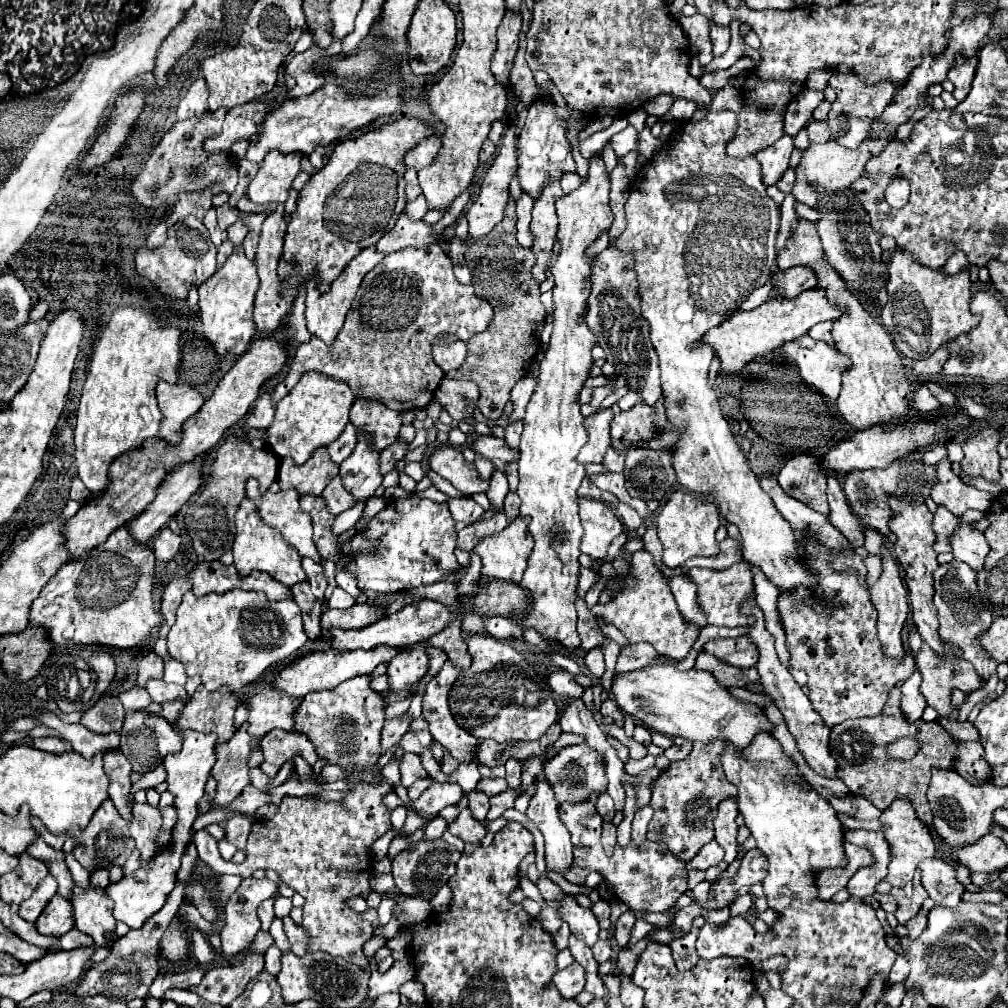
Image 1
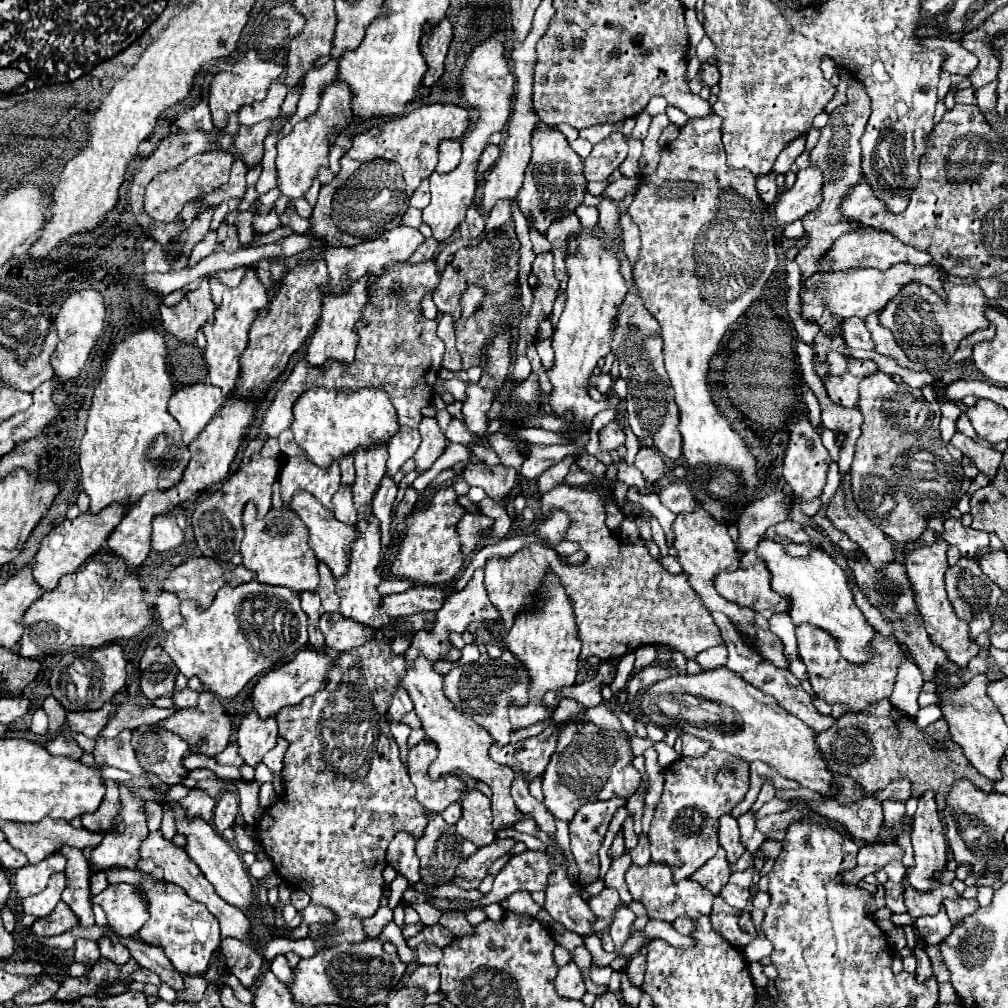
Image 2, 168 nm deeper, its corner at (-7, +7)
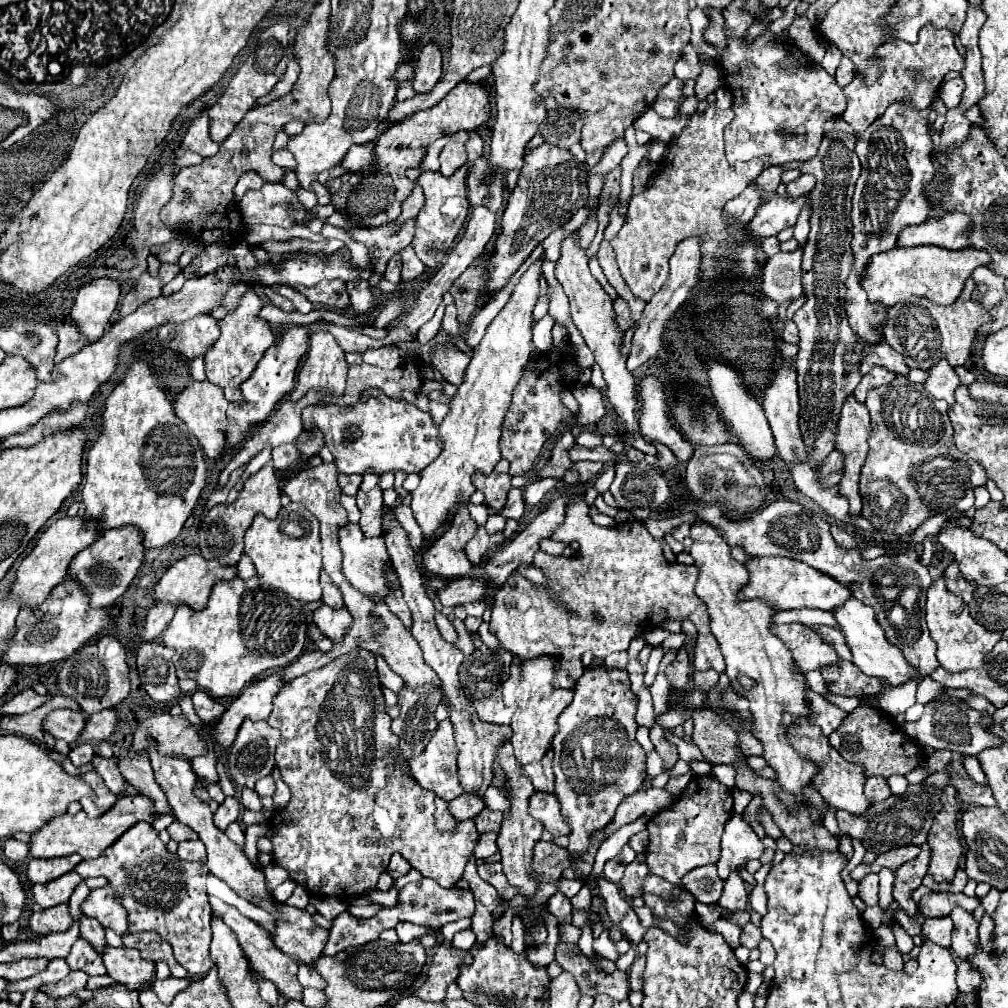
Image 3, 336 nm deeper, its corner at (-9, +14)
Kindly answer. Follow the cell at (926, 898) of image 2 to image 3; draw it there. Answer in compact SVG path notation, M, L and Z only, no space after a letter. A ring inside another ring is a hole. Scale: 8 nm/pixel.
M932 892L932 894L926 894L918 908L922 910L922 914L926 918L944 918L944 916L950 916L950 912L960 906L964 910L970 910L974 912L978 908L980 900L978 898L968 898L966 894L950 894L950 892Z

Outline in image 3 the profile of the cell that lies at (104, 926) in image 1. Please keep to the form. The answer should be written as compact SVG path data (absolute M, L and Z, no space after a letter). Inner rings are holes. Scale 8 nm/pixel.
M108 946L104 954L104 964L108 970L108 976L128 986L128 990L144 990L146 986L152 986L156 978L156 964L152 960L146 960L140 956L138 950L118 950Z

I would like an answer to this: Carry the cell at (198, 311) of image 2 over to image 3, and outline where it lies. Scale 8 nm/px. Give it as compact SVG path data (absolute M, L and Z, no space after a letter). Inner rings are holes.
M202 314L182 324L166 324L158 330L160 342L186 360L204 356L212 342L218 338L218 334L218 322L208 314Z

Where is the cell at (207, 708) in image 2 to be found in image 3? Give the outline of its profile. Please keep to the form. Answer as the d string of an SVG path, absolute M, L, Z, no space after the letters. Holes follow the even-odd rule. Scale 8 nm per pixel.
M158 714L148 720L142 720L132 734L132 750L148 750L148 738L154 738L156 750L164 756L180 756L192 760L194 756L206 754L204 740L184 716Z

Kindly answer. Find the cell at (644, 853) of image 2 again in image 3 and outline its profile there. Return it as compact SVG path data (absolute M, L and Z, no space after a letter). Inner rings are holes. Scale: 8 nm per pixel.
M632 862L626 866L624 876L620 880L620 890L624 892L624 898L632 900L636 896L642 896L642 886L644 886L644 876L648 874L648 866L642 862Z

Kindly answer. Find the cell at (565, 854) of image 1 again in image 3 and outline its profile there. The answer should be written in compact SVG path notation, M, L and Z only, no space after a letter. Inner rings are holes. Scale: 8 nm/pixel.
M556 892L556 894L548 900L548 912L554 914L560 924L572 920L572 910L574 910L574 908L572 908L570 900L568 900L562 892Z

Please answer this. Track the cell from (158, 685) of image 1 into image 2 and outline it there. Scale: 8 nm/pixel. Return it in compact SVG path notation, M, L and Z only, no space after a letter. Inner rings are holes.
M184 687L182 691L174 691L172 693L172 701L178 709L184 709L184 707L194 707L196 701L198 701L198 693L192 691L190 687Z

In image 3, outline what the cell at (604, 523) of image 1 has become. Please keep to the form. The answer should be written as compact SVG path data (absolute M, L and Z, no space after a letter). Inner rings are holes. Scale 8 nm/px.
M572 494L572 496L574 496L574 500L570 500L570 508L566 510L566 522L564 522L564 526L560 526L560 530L554 532L551 539L562 540L562 542L576 540L580 544L578 552L572 558L548 556L544 552L538 552L534 562L532 562L534 566L538 566L544 572L548 586L560 596L560 600L566 606L572 608L572 612L564 610L562 604L552 602L548 598L546 590L540 590L538 586L534 586L532 582L528 582L520 574L512 572L510 578L504 582L504 586L496 592L494 604L492 604L490 628L496 634L496 638L500 640L502 648L512 652L520 662L530 660L530 658L540 658L540 656L554 658L556 660L556 670L554 670L554 682L552 684L556 688L574 690L576 680L584 672L580 656L586 650L590 650L594 654L594 658L602 660L612 652L628 650L628 644L630 644L632 636L646 634L646 632L654 630L656 626L660 626L668 618L678 620L678 622L690 618L696 624L698 632L693 659L694 668L702 670L702 672L710 670L710 668L714 668L716 672L724 672L724 660L722 660L718 642L712 636L710 626L708 626L708 622L710 622L708 608L704 606L704 602L700 602L700 598L694 592L696 578L698 578L696 566L682 566L678 562L668 564L664 554L662 554L662 544L650 536L650 532L646 530L646 526L640 520L626 520L626 522L616 524L614 528L596 526L588 516L588 506L584 502L584 496L580 496L580 494L578 494L578 498L576 498L576 494ZM592 610L600 612L602 624L594 622Z

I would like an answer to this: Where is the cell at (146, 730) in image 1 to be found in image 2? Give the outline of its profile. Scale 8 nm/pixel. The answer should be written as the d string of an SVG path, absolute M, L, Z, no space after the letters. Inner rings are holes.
M156 723L140 725L132 731L132 747L142 769L154 773L162 783L174 785L186 775L180 761L188 753L188 745L176 733L168 733Z

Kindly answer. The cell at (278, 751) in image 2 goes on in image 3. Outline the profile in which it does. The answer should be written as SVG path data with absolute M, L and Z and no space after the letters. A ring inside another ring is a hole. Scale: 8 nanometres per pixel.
M274 768L272 770L272 776L274 776L274 780L276 780L276 794L274 794L274 808L276 810L284 810L284 806L288 804L288 800L290 800L290 790L288 790L288 786L280 780L280 774L278 774L278 770Z

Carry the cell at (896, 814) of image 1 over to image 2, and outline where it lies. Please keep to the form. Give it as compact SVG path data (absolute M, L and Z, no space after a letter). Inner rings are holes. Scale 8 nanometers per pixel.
M926 793L918 799L918 809L914 813L914 867L908 869L906 879L918 891L930 889L930 879L938 869L946 867L946 839L942 821L936 811L934 793Z

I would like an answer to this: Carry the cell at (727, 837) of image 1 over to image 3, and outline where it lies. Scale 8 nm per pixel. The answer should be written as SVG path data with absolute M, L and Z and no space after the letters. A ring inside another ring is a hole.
M734 814L724 828L722 854L718 860L718 876L728 878L730 872L742 870L746 862L760 858L764 854L764 844L754 834L754 830L744 822L740 814Z

